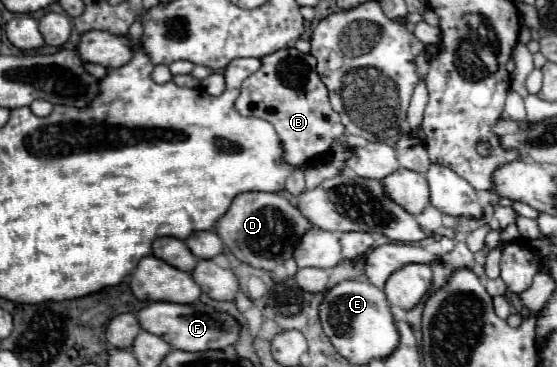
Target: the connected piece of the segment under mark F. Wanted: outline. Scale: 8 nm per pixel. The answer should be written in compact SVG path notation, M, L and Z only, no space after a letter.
M166 301L148 303L136 313L136 319L144 331L162 337L166 343L170 343L172 349L180 349L180 351L224 349L228 345L234 345L238 339L238 323L230 315L218 313L216 309L202 303L194 303L194 305L176 305Z

